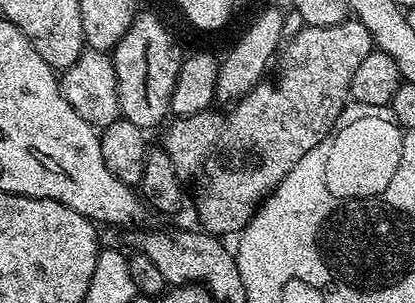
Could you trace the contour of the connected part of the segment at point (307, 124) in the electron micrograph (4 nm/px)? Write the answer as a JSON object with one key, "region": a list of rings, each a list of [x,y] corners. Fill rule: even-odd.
{"region":[[[348,20],[336,26],[306,25],[303,30],[286,39],[278,55],[279,86],[264,80],[238,102],[228,105],[224,114],[218,114],[215,108],[202,110],[187,118],[176,117],[175,123],[166,127],[167,139],[161,143],[162,149],[173,162],[179,181],[189,187],[190,193],[191,190],[195,193],[198,225],[206,233],[216,236],[238,235],[255,215],[263,199],[279,187],[285,176],[289,176],[293,164],[297,164],[305,152],[317,148],[321,140],[325,140],[344,106],[348,105],[353,72],[361,68],[361,60],[365,60],[372,49],[369,28],[365,28],[365,24],[358,20]]]}

